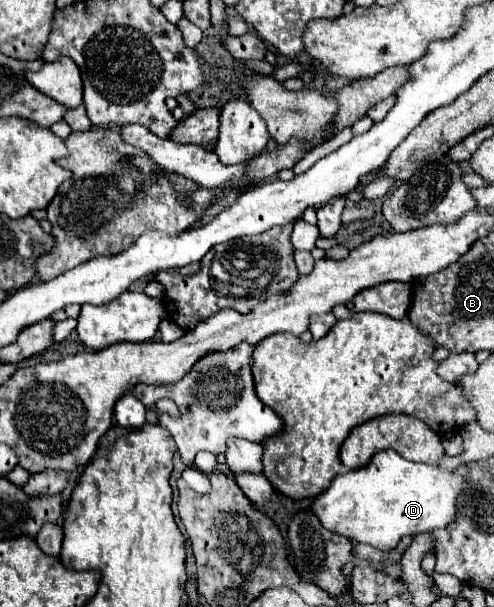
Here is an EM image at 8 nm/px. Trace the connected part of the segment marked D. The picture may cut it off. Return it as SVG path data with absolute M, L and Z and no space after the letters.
M384 450L364 468L338 474L330 488L312 500L310 508L330 532L388 552L396 548L402 536L448 526L454 520L456 498L464 482L464 476L454 472L440 472L438 466L410 462L394 450Z

